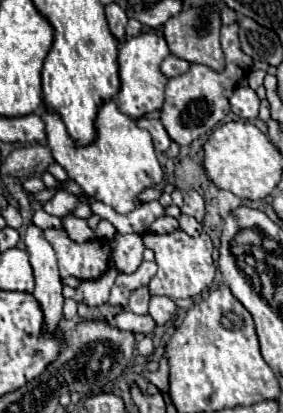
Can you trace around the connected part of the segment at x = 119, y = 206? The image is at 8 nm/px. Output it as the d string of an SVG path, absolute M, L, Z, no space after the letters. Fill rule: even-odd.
M108 101L100 107L96 119L98 139L88 147L80 147L68 137L66 127L58 115L50 111L42 111L42 119L46 123L46 137L52 157L58 165L64 167L68 179L76 181L88 197L110 205L116 213L124 215L134 211L136 207L142 205L138 201L138 195L144 189L162 183L164 171L156 159L150 133L146 129L140 129L132 117L120 113L114 101Z

